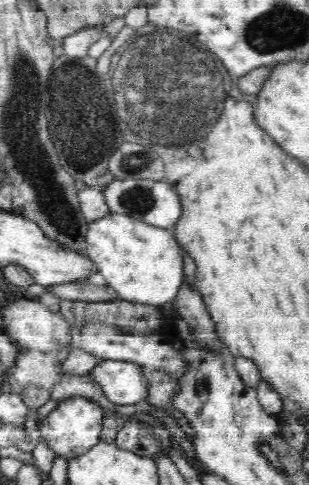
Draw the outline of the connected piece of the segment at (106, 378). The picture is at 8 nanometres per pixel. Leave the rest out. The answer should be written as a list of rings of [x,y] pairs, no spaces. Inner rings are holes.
[[[103,359],[90,372],[92,382],[96,382],[102,394],[116,405],[137,404],[149,394],[146,369],[133,361],[123,359]]]

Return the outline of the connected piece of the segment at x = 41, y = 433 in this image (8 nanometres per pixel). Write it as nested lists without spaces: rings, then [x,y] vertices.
[[[82,396],[71,397],[60,402],[54,410],[42,418],[35,437],[46,442],[46,446],[54,451],[56,457],[64,457],[68,461],[88,452],[97,444],[101,438],[104,417],[105,412],[100,405]]]

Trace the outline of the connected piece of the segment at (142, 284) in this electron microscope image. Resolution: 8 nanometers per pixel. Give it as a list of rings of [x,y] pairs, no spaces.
[[[120,213],[106,214],[88,224],[85,254],[96,264],[106,284],[115,290],[120,301],[162,307],[173,303],[185,280],[184,255],[174,233],[175,228],[162,229]]]

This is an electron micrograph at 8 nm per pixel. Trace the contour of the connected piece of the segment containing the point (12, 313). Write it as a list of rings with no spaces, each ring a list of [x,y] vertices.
[[[24,296],[17,297],[12,302],[4,302],[1,310],[1,320],[7,327],[7,335],[14,344],[20,348],[41,350],[42,352],[58,351],[69,352],[70,342],[70,323],[67,323],[60,313],[50,312],[46,306],[42,306],[37,299],[28,300]]]

